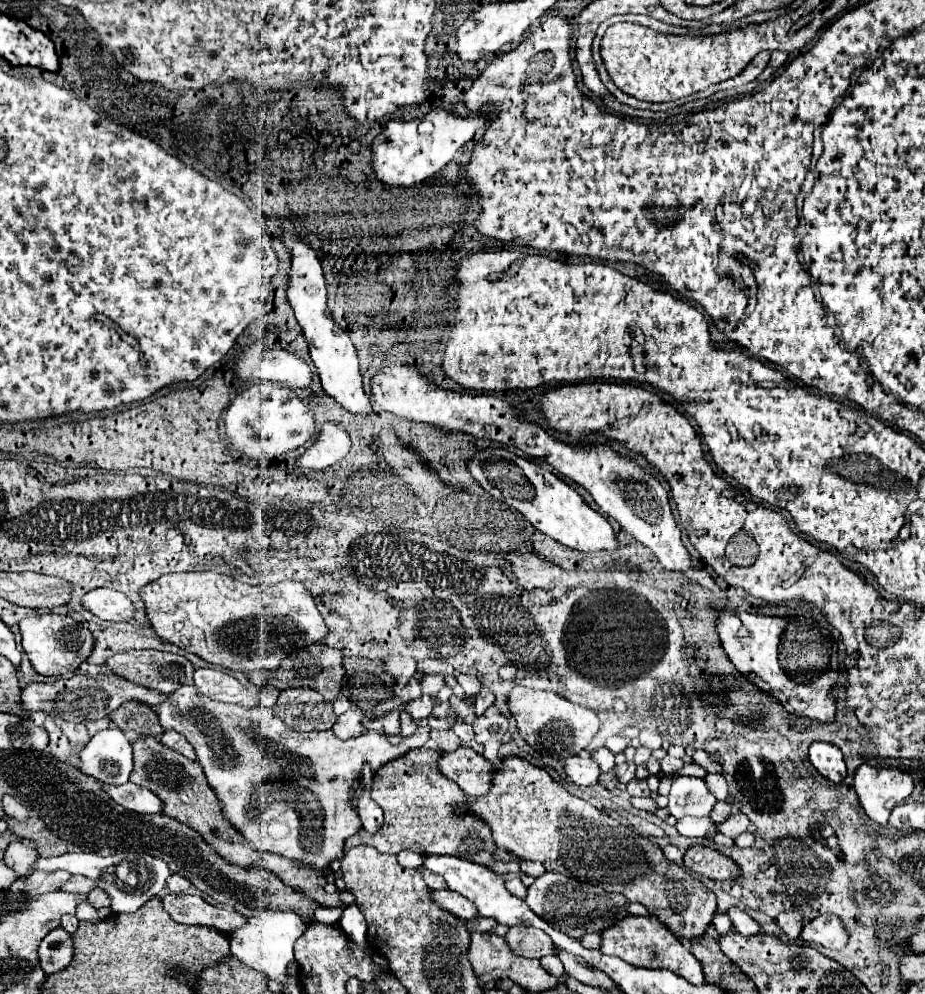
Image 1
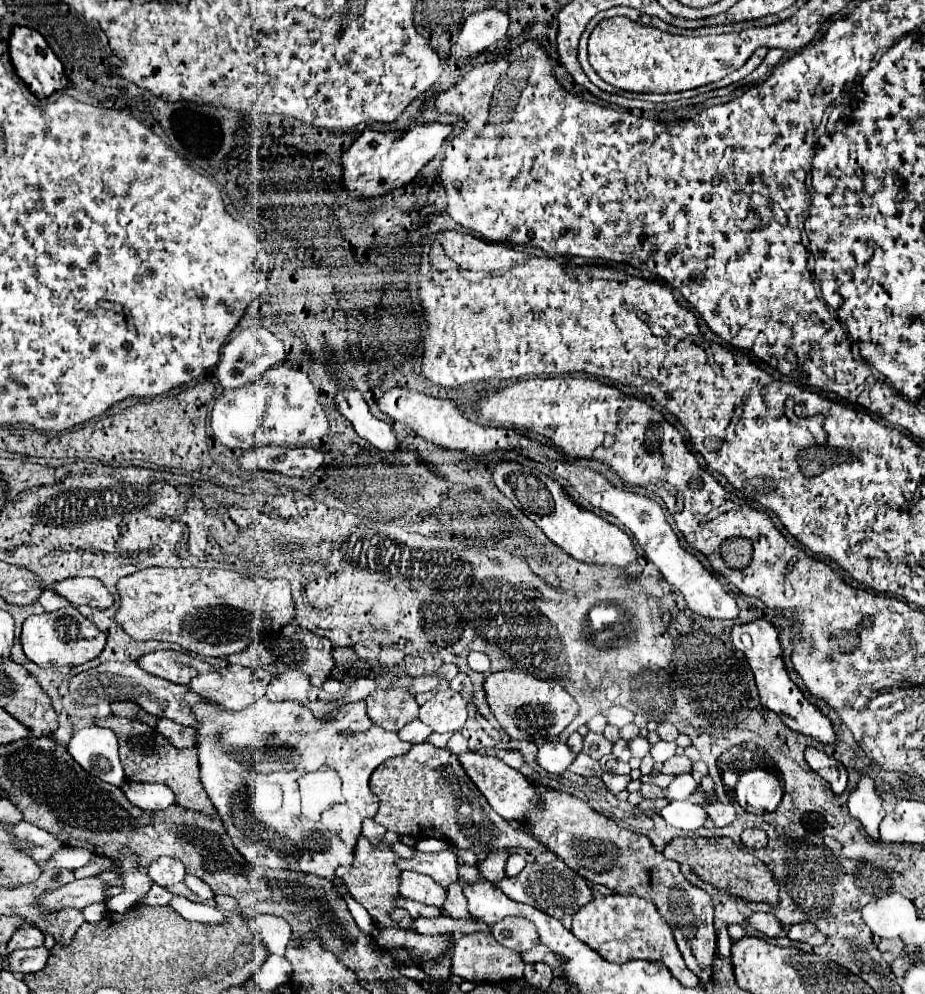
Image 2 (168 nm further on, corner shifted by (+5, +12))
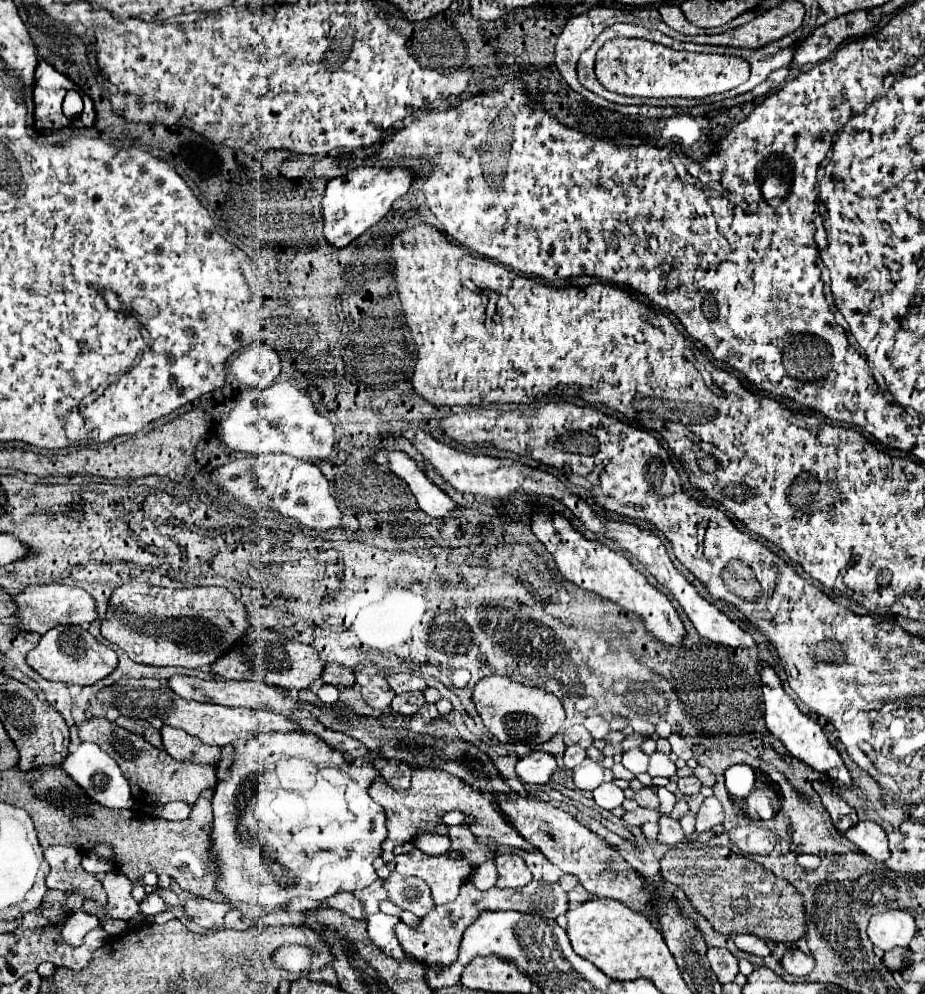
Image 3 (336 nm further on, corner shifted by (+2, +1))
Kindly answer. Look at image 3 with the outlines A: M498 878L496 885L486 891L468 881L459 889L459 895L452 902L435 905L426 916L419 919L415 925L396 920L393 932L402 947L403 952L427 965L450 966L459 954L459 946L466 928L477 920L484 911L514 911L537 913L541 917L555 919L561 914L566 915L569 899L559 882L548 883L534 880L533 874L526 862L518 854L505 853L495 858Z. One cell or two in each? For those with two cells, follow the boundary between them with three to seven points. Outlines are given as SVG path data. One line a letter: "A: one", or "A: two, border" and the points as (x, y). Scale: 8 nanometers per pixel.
A: two, border (532, 878), (526, 885), (519, 888), (495, 886)

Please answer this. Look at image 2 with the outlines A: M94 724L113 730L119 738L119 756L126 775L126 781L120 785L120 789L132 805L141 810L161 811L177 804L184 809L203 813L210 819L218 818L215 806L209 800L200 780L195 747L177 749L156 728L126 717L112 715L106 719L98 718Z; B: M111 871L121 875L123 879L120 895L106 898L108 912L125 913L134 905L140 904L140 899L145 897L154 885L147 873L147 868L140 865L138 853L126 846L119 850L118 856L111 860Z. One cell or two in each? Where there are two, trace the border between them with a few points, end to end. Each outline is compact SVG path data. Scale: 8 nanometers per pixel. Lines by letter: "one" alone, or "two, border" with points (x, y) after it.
A: two, border (126, 780), (165, 784), (174, 795), (175, 803)
B: one

